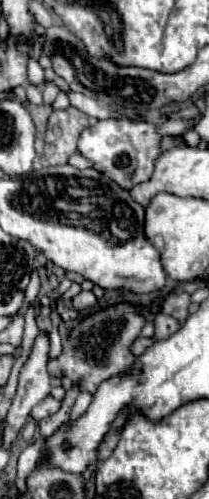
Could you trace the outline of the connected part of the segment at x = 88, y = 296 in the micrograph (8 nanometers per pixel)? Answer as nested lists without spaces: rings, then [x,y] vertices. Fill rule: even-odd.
[[[80,291],[76,297],[72,297],[72,307],[78,311],[94,307],[94,305],[96,305],[96,297],[92,291]]]

